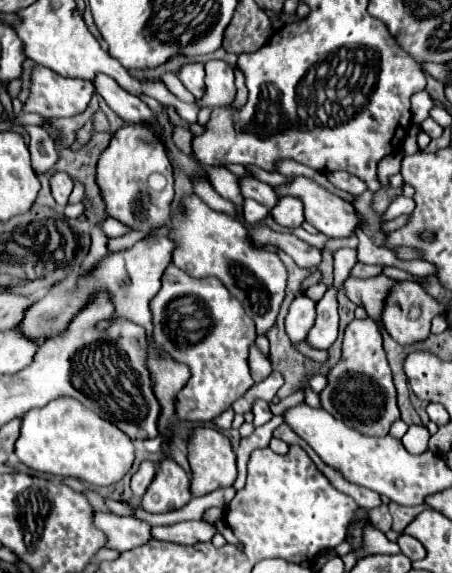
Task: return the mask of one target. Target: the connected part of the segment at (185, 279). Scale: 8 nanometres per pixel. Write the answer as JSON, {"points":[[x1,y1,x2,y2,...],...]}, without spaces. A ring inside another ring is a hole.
{"points":[[172,262,166,268,162,276,162,288,152,300,152,314,154,314,154,340,166,348,176,360,188,364,192,368,192,378,178,394,176,402,176,416,180,420,212,420,214,416,222,414,224,410,232,408,232,402,236,402,252,384,252,374,248,368,248,346,256,340,256,326,252,324,252,318,244,312,242,304,230,296,230,292,220,284,220,280,208,276,208,278,194,278,188,276,188,272,176,268]]}

